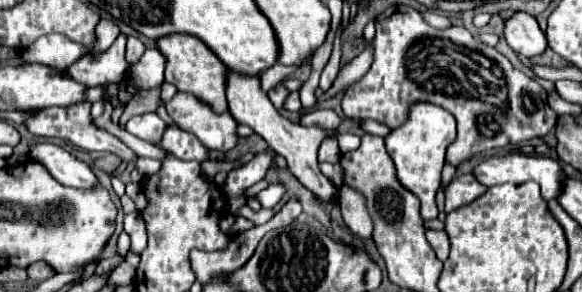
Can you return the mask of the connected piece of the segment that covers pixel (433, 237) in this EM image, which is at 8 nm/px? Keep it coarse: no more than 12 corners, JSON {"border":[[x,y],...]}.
{"border":[[427,231],[437,257],[449,255],[449,239],[443,231]]}

